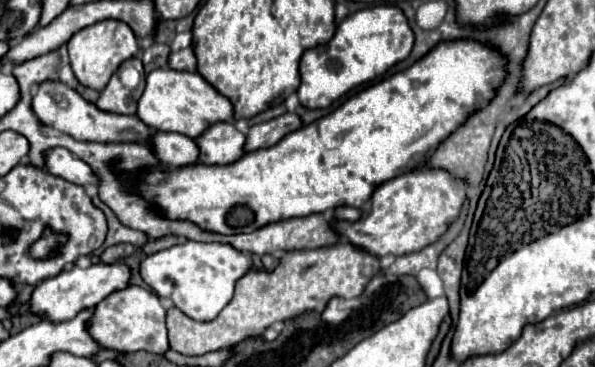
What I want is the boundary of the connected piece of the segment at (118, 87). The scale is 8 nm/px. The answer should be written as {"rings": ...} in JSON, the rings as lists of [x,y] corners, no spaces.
{"rings":[[[115,72],[109,80],[109,84],[101,90],[99,100],[95,102],[101,110],[105,112],[115,112],[115,114],[135,114],[137,112],[137,102],[145,90],[145,76],[141,78],[141,84],[133,90],[125,88],[119,80],[119,74]]]}

